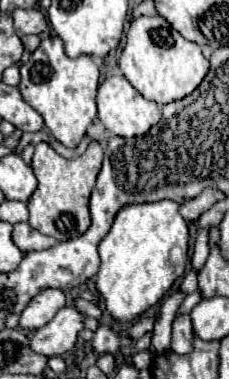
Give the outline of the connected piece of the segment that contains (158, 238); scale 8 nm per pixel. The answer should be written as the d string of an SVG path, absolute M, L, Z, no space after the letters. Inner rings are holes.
M161 199L153 203L125 205L113 221L111 231L99 243L101 267L95 275L97 291L107 311L117 321L133 321L157 305L189 263L189 225L179 213L179 203Z

